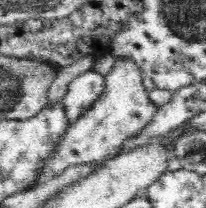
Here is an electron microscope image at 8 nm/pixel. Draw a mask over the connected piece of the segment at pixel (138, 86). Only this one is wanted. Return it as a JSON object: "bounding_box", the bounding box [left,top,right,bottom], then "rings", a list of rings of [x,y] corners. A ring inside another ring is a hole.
{"bounding_box":[31,56,157,188],"rings":[[[129,56],[116,58],[114,67],[105,75],[102,95],[82,118],[68,125],[66,134],[54,149],[55,153],[47,158],[43,168],[45,171],[31,188],[48,182],[68,166],[112,159],[130,136],[138,134],[144,126],[148,126],[148,122],[156,115],[157,107],[149,102],[149,90],[142,83],[142,74],[136,61]]]}

